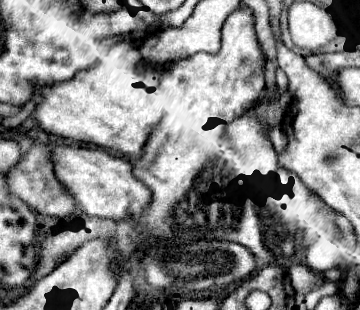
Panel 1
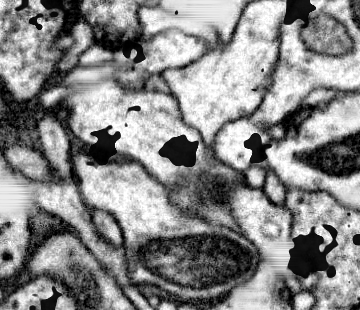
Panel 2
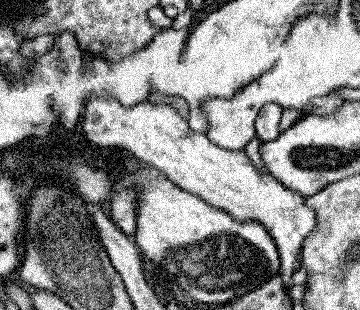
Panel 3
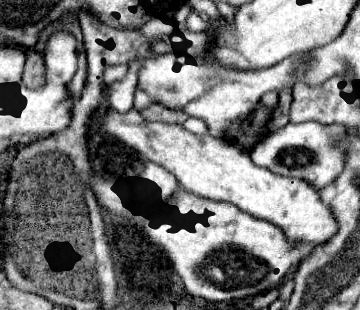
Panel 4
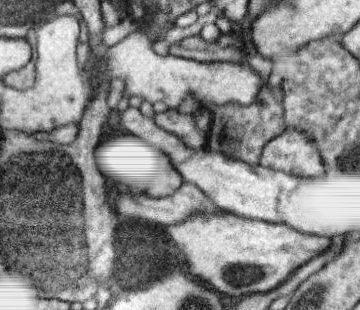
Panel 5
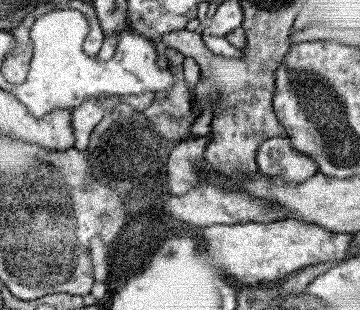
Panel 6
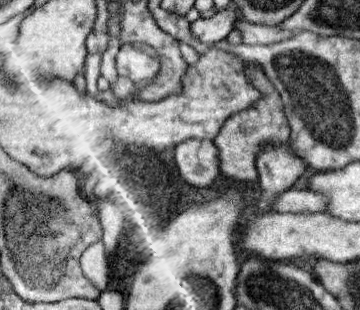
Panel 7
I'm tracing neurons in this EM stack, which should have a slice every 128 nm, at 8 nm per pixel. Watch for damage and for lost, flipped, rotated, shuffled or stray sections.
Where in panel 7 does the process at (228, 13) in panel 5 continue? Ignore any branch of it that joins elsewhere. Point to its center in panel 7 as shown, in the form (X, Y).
(218, 28)

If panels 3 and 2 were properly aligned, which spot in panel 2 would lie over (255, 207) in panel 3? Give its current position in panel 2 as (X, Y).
(249, 207)

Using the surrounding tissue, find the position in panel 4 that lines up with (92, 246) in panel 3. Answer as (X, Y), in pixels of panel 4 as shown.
(86, 246)

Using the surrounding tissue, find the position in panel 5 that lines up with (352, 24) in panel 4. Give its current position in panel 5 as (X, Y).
(352, 24)

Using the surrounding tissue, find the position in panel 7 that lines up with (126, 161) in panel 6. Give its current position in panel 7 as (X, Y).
(122, 156)

